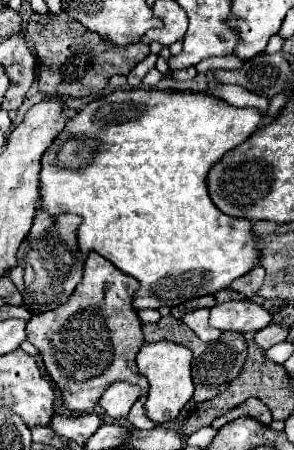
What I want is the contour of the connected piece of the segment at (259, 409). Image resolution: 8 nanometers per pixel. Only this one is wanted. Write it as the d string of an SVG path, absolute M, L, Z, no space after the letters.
M248 399L246 403L242 403L242 405L238 405L238 407L234 407L230 413L226 413L226 415L222 415L222 417L218 417L218 419L214 419L214 429L220 429L220 427L224 427L226 423L230 423L230 421L234 421L236 417L242 417L242 415L250 415L250 417L256 417L260 423L270 423L272 421L272 413L270 413L270 409L260 401L260 399Z

